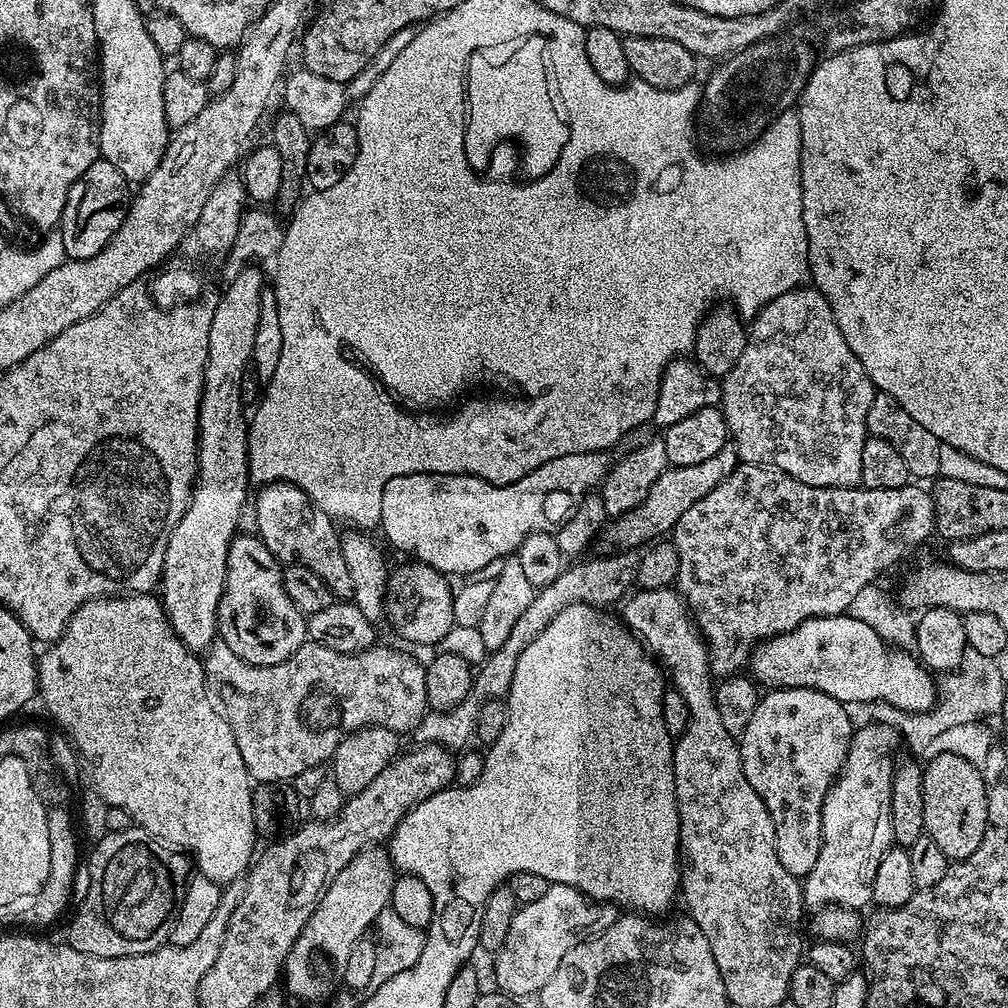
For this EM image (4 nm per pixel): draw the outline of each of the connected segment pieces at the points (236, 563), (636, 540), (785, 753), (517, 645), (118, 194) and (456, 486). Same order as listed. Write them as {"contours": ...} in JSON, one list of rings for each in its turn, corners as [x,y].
{"contours":[[[[251,535],[232,537],[216,627],[219,639],[228,644],[234,654],[251,664],[270,666],[288,658],[309,639],[308,625],[305,614],[287,593],[281,561],[259,535]]],[[[729,446],[722,449],[714,458],[706,458],[706,462],[698,462],[698,466],[669,467],[661,472],[654,486],[650,486],[646,498],[637,508],[630,510],[624,516],[615,517],[613,524],[616,525],[613,526],[612,532],[616,535],[617,542],[624,547],[621,549],[632,550],[628,548],[636,547],[639,549],[641,546],[647,546],[667,537],[671,528],[678,522],[678,518],[682,518],[682,514],[686,514],[686,510],[690,510],[690,506],[698,502],[698,498],[710,494],[710,490],[714,490],[718,482],[725,480],[735,470],[737,463],[736,449]]],[[[777,688],[768,690],[761,695],[760,705],[754,710],[750,722],[745,726],[738,740],[740,761],[744,767],[746,778],[750,782],[750,786],[754,786],[754,790],[762,798],[770,818],[774,822],[774,842],[778,850],[778,862],[782,862],[782,866],[786,866],[786,870],[797,878],[806,878],[810,874],[810,870],[814,870],[814,862],[818,862],[818,854],[822,846],[822,806],[832,781],[840,773],[840,768],[844,764],[844,759],[848,753],[848,744],[852,741],[854,723],[852,724],[851,718],[848,717],[848,712],[849,709],[841,704],[840,701],[835,700],[830,694],[820,692],[816,688]]],[[[628,554],[620,555],[624,556],[600,556],[597,560],[588,560],[589,558],[581,559],[579,562],[573,563],[576,564],[573,568],[570,568],[570,566],[565,567],[553,584],[539,589],[539,591],[535,593],[533,600],[530,602],[530,606],[527,607],[526,612],[518,619],[517,625],[514,626],[510,632],[510,636],[506,640],[505,644],[502,645],[500,649],[493,651],[491,655],[489,655],[487,659],[479,665],[478,671],[475,673],[472,681],[471,695],[473,697],[477,696],[480,700],[492,700],[495,696],[500,696],[500,698],[507,697],[508,687],[510,686],[510,682],[514,676],[514,666],[516,665],[516,660],[520,657],[520,652],[525,648],[525,646],[527,646],[528,641],[531,640],[532,637],[535,636],[536,633],[539,632],[540,629],[543,628],[544,625],[547,624],[548,621],[564,607],[564,605],[573,602],[600,602],[596,600],[618,599],[617,601],[619,601],[621,597],[629,591],[628,583],[631,585],[634,580],[633,557],[628,557],[631,556]]],[[[105,159],[94,162],[70,185],[58,225],[67,259],[90,258],[112,240],[112,235],[120,229],[120,223],[124,220],[126,211],[124,187],[126,187],[126,181],[123,174]]],[[[579,452],[578,454],[566,454],[562,458],[554,458],[550,462],[546,462],[538,470],[534,470],[530,474],[526,474],[516,484],[491,484],[488,480],[483,480],[477,476],[455,476],[454,474],[442,474],[441,472],[406,472],[401,476],[390,478],[384,484],[382,489],[382,498],[380,499],[380,522],[379,527],[384,528],[384,536],[397,548],[400,552],[413,552],[413,557],[416,557],[421,563],[429,564],[432,568],[439,569],[440,572],[451,574],[453,577],[464,576],[467,572],[476,572],[472,574],[480,574],[487,564],[492,564],[499,561],[501,558],[508,558],[517,551],[517,548],[523,543],[525,536],[531,533],[537,527],[536,524],[540,520],[540,515],[544,515],[553,526],[559,525],[561,522],[568,519],[570,509],[573,507],[575,498],[583,497],[585,494],[591,493],[592,488],[601,483],[608,475],[610,460],[607,460],[607,455],[604,452]]]]}

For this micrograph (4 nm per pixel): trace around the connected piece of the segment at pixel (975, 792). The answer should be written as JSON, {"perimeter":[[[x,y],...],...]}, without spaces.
{"perimeter":[[[953,752],[935,753],[929,764],[923,765],[922,778],[922,814],[924,815],[924,830],[927,836],[938,842],[938,850],[946,854],[949,861],[965,860],[982,842],[982,834],[986,834],[988,815],[986,814],[986,786],[984,785],[983,771],[977,765],[970,763]]]}

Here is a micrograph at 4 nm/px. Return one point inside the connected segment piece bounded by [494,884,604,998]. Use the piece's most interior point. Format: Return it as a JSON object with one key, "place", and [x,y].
{"place":[540,933]}

